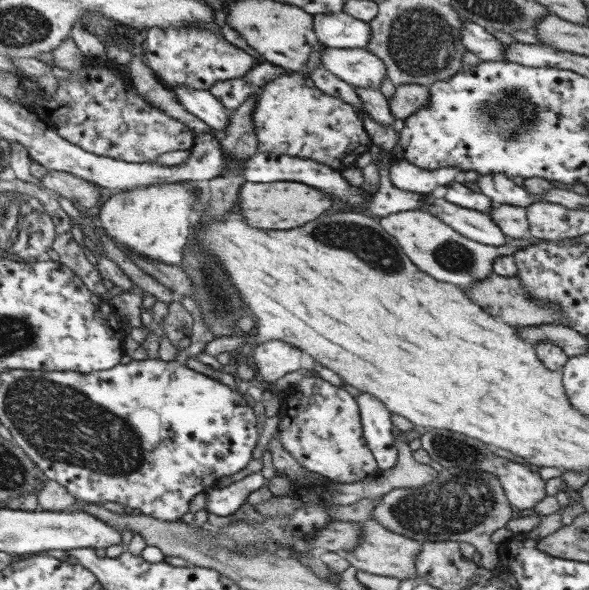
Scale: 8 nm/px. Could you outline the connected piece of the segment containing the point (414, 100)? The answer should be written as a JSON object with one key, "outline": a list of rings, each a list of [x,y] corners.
{"outline":[[[399,84],[389,98],[389,107],[395,119],[405,119],[429,105],[429,87],[419,84]]]}

